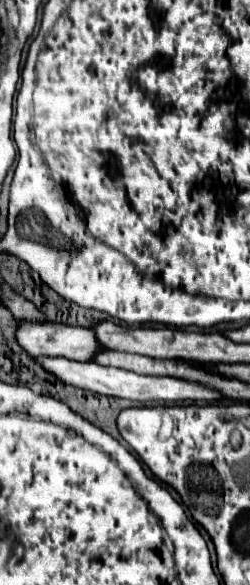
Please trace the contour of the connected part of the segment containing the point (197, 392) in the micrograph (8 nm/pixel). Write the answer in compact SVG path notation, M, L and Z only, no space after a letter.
M37 358L37 364L47 370L49 374L53 374L57 380L61 380L67 386L75 386L87 392L95 392L95 394L103 394L103 396L115 396L115 398L127 398L127 400L135 400L135 402L155 402L155 400L163 400L163 402L183 402L183 400L219 400L219 394L213 392L211 388L199 386L199 384L191 384L191 382L183 382L177 378L155 378L155 376L141 376L129 370L121 370L121 368L109 368L109 366L99 366L93 362L73 362L67 358Z

